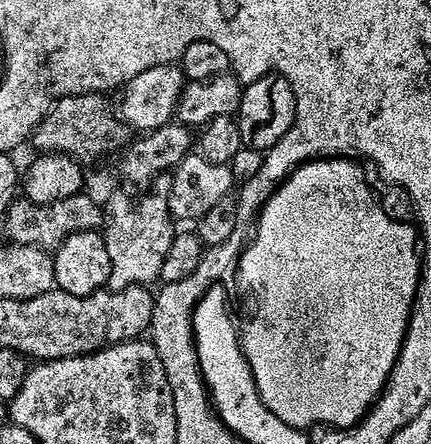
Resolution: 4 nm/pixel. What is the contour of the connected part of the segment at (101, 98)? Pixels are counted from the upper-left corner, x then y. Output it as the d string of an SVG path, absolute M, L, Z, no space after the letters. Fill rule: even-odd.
M77 93L75 97L61 97L55 101L44 115L44 119L30 134L29 144L34 144L42 153L65 153L75 158L106 157L109 153L117 154L126 148L132 140L132 129L122 120L116 112L115 106L110 106L110 101L102 93Z

